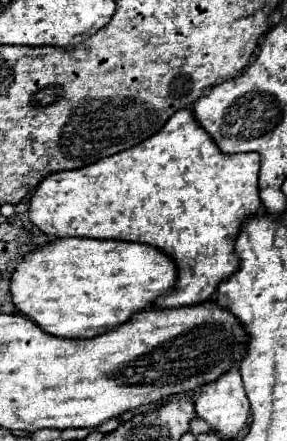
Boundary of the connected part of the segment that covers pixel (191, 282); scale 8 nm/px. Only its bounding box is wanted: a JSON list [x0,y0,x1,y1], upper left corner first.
[30,109,262,309]

